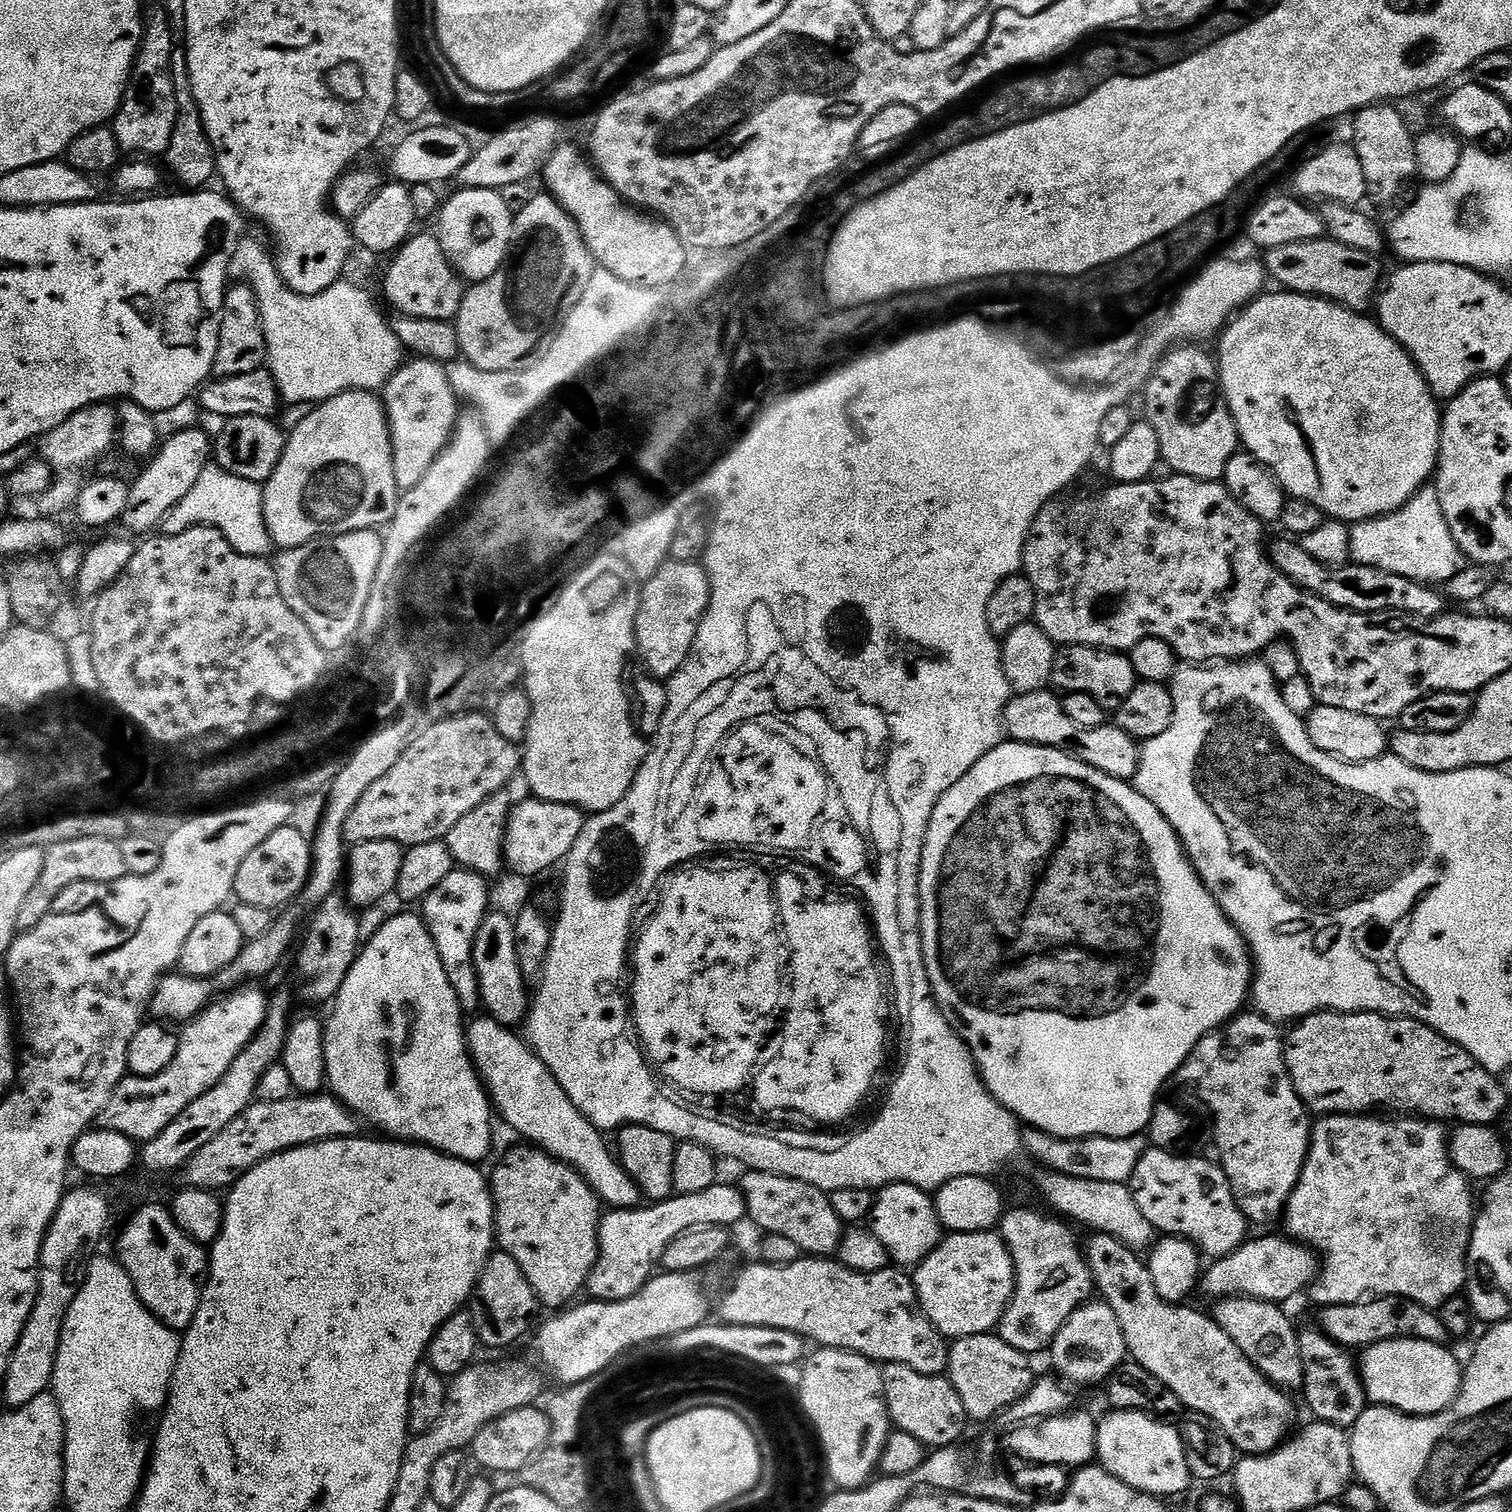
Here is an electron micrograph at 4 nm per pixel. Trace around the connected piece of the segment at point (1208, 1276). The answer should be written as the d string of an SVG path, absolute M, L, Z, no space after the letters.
M1280 1236L1249 1239L1230 1255L1209 1263L1212 1265L1209 1268L1207 1265L1198 1285L1199 1291L1204 1291L1212 1302L1225 1300L1228 1296L1249 1296L1255 1300L1285 1302L1284 1300L1294 1299L1299 1292L1307 1293L1316 1282L1321 1261L1311 1248Z

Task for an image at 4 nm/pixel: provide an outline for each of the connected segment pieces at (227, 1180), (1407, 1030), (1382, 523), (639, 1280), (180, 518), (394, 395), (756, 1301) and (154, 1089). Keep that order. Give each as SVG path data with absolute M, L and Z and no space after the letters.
M291 1094L282 1098L281 1101L257 1099L245 1112L238 1114L238 1118L234 1118L234 1122L230 1122L230 1126L226 1126L226 1130L222 1130L222 1134L218 1134L218 1138L206 1142L206 1146L202 1146L202 1150L198 1150L198 1154L194 1154L184 1163L183 1183L189 1188L203 1188L205 1192L219 1193L220 1188L231 1189L232 1185L237 1184L251 1168L258 1167L266 1158L281 1156L283 1152L289 1152L302 1146L321 1144L323 1140L356 1138L361 1135L360 1127L362 1124L356 1113L331 1094Z
M1315 1012L1313 1016L1305 1016L1303 1020L1295 1025L1292 1033L1287 1033L1284 1041L1284 1061L1288 1067L1290 1078L1294 1082L1294 1090L1300 1101L1309 1113L1321 1116L1358 1116L1361 1114L1419 1114L1425 1120L1437 1122L1449 1122L1456 1120L1457 1125L1461 1124L1487 1124L1495 1125L1496 1119L1508 1108L1508 1092L1499 1084L1497 1077L1487 1072L1462 1046L1450 1042L1442 1034L1438 1034L1430 1026L1426 1026L1420 1020L1410 1020L1402 1016L1381 1016L1379 1012Z
M1432 486L1421 488L1410 502L1406 502L1406 506L1396 512L1353 525L1350 550L1355 563L1386 570L1386 574L1398 574L1398 578L1410 578L1429 586L1447 584L1466 564L1458 542L1454 542L1454 534L1450 534L1450 526L1446 526L1446 514L1442 514L1438 494Z
M717 1182L698 1194L673 1194L653 1203L652 1208L618 1208L609 1211L600 1221L600 1254L586 1288L597 1300L625 1300L652 1279L662 1254L674 1238L694 1228L731 1229L747 1217L748 1207L735 1183Z
M209 463L206 470L202 470L198 482L194 482L194 487L190 489L190 494L186 494L186 498L182 498L182 502L178 502L178 506L174 506L174 510L170 510L170 514L162 523L160 523L159 531L165 536L173 536L174 534L182 534L182 530L190 530L191 528L216 528L230 542L230 546L234 546L236 552L241 552L247 556L267 557L268 551L273 551L274 545L272 535L266 526L266 518L264 517L264 489L261 485L250 482L246 478L238 478L234 474L230 474L226 470L222 470L219 464Z
M419 358L409 359L404 367L388 377L388 383L382 389L382 399L392 425L396 481L401 490L407 490L426 478L426 470L434 466L444 447L452 441L462 404L450 382L447 367L436 360Z
M801 1258L790 1266L770 1266L763 1262L748 1264L736 1276L736 1281L732 1284L732 1289L718 1300L718 1312L720 1308L719 1319L726 1324L737 1324L738 1326L762 1326L763 1328L777 1328L787 1332L797 1332L799 1336L804 1337L805 1341L816 1343L820 1348L840 1348L844 1352L853 1352L859 1356L864 1356L868 1360L875 1362L877 1365L901 1364L910 1366L910 1370L918 1370L918 1374L930 1374L939 1376L948 1371L948 1349L949 1341L944 1335L933 1326L924 1316L923 1312L917 1310L913 1305L917 1303L916 1286L913 1277L907 1271L901 1270L896 1266L883 1268L880 1272L866 1274L865 1272L851 1272L843 1264L832 1258Z
M240 986L221 1000L220 997L213 999L195 1020L185 1023L184 1032L179 1033L178 1054L162 1074L125 1075L112 1091L108 1105L100 1111L99 1127L126 1134L137 1142L147 1142L162 1134L162 1130L166 1130L166 1126L170 1126L170 1122L174 1122L190 1102L202 1098L206 1090L224 1077L234 1058L238 1058L238 1054L242 1054L258 1034L268 1013L269 997L256 987L260 986Z

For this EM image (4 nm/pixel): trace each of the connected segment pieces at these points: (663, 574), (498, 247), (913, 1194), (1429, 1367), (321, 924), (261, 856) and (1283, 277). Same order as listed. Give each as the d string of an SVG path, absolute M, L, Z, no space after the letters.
M672 560L647 580L640 592L640 612L636 616L636 650L647 675L649 672L664 682L687 662L709 602L710 582L703 563Z
M466 188L459 189L457 193L448 201L448 199L443 203L441 210L438 214L438 225L439 228L436 229L440 237L440 245L443 248L443 252L446 254L448 260L451 262L454 269L459 272L461 277L471 283L480 283L486 278L492 277L498 269L507 261L507 254L512 244L513 236L513 222L514 222L514 212L513 209L510 210L507 202L501 197L503 196L498 190L482 190L481 188Z
M887 1184L875 1193L876 1205L872 1208L870 1227L874 1238L886 1246L889 1261L904 1270L915 1269L925 1260L946 1235L940 1223L935 1199L925 1189L909 1184Z
M1387 1340L1372 1344L1363 1349L1359 1357L1358 1367L1360 1380L1364 1383L1364 1393L1368 1395L1373 1405L1381 1408L1394 1408L1397 1412L1409 1416L1432 1416L1449 1408L1460 1392L1462 1379L1462 1364L1456 1361L1456 1356L1443 1344L1422 1342L1421 1340Z
M333 894L315 909L312 925L304 945L300 948L300 957L296 960L296 980L300 983L300 996L312 1004L324 1004L334 1001L342 982L354 966L356 957L362 949L360 940L360 920L357 909L348 903L343 895Z
M285 826L274 830L258 850L254 850L242 862L236 879L235 899L242 904L262 906L279 910L283 904L299 897L308 883L308 873L312 871L312 846L309 837L303 836L293 826Z
M1331 238L1270 248L1263 256L1265 273L1271 279L1273 276L1281 289L1297 292L1300 296L1332 300L1351 312L1367 313L1382 287L1381 261L1377 257L1354 250L1354 246L1342 246L1342 242Z

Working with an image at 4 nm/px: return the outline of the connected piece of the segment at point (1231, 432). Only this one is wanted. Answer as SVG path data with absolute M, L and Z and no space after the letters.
M1176 346L1164 353L1155 365L1156 373L1148 380L1144 388L1144 408L1148 411L1146 423L1154 426L1158 434L1160 459L1178 476L1189 476L1199 480L1223 481L1224 471L1241 447L1240 435L1234 418L1225 402L1218 383L1218 364L1203 352L1200 346Z

